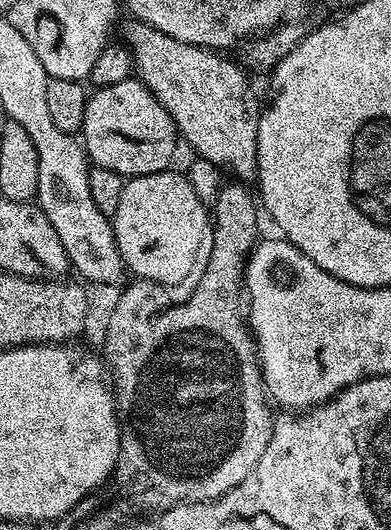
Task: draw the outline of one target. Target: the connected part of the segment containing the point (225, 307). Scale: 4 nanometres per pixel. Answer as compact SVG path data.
M240 181L225 182L220 188L215 203L210 207L210 242L206 247L206 258L199 272L200 284L192 291L192 296L185 303L176 303L165 311L160 311L160 295L157 284L149 279L136 279L116 299L112 312L108 315L108 324L104 327L104 351L102 358L110 376L110 386L116 401L116 420L120 423L120 448L118 461L114 472L114 483L124 491L132 491L136 503L140 507L149 507L149 512L155 513L165 507L173 507L179 503L208 503L211 499L221 499L230 489L234 489L258 465L258 457L266 453L266 445L272 436L274 415L268 412L265 392L262 390L262 376L256 348L250 342L250 331L242 318L242 303L236 300L236 294L241 294L244 278L244 264L247 263L253 247L258 242L260 219L256 216L258 203Z

